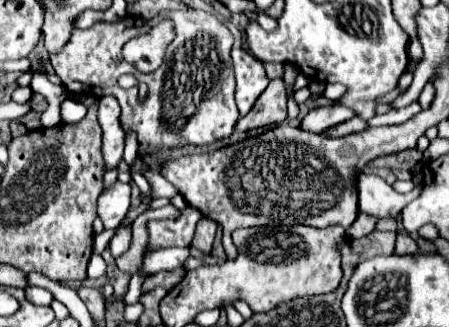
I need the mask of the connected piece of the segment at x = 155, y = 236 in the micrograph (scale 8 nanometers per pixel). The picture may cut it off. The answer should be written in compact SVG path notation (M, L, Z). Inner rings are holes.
M185 207L177 221L149 221L149 247L189 247L201 213Z

